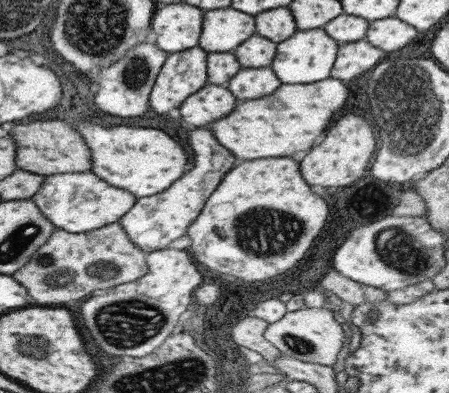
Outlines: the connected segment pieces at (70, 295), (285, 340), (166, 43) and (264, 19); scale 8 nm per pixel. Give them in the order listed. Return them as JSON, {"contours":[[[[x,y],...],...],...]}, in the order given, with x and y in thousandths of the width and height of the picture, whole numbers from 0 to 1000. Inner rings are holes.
{"contours":[[[[263,565],[171,595],[122,578],[62,672],[24,702],[60,733],[67,768],[114,781],[118,774],[171,768],[207,738],[234,738],[314,707],[327,692],[323,659],[325,644],[283,606]]],[[[684,779],[637,794],[617,819],[597,824],[586,855],[633,906],[735,934],[746,926],[746,911],[768,865],[755,814],[733,786]]],[[[412,5],[345,25],[334,51],[334,74],[345,87],[347,120],[385,135],[441,117],[452,33]]],[[[621,18],[570,36],[566,69],[572,89],[610,109],[630,107],[661,76],[641,18]]]]}

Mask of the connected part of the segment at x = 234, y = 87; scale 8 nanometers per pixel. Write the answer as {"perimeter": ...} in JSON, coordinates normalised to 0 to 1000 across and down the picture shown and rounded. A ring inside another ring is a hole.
{"perimeter":[[[535,170],[501,221],[523,249],[555,254],[555,249],[581,249],[604,239],[621,214],[621,204],[604,183],[601,170]]]}

